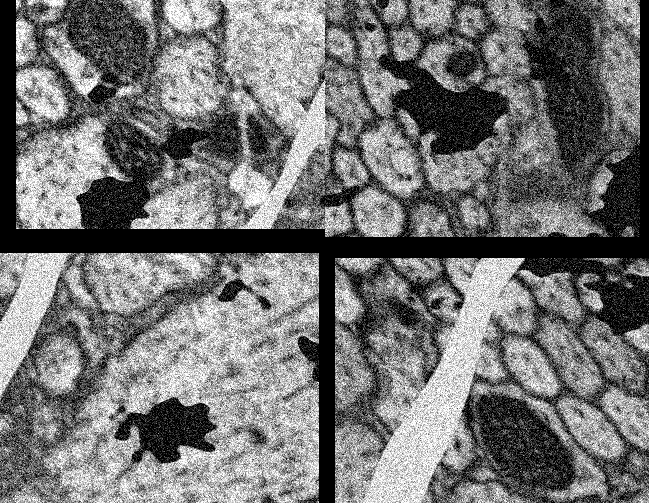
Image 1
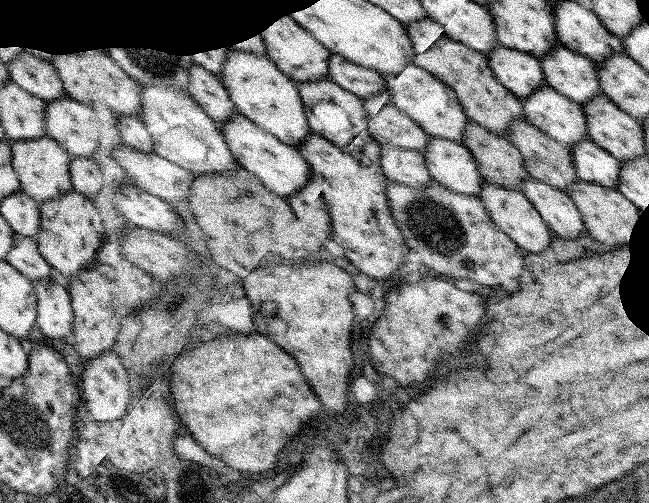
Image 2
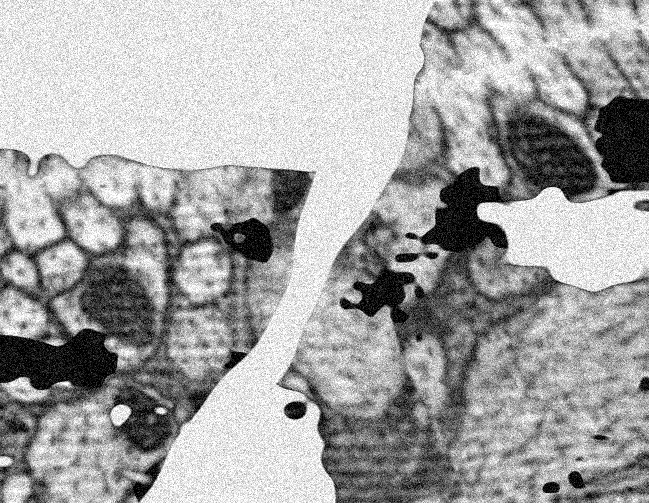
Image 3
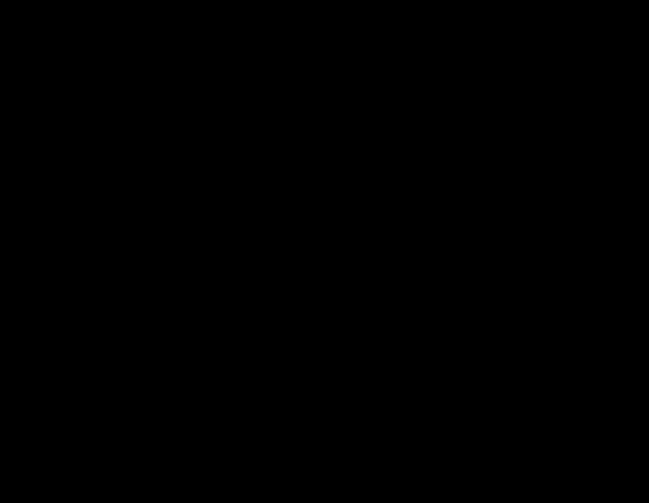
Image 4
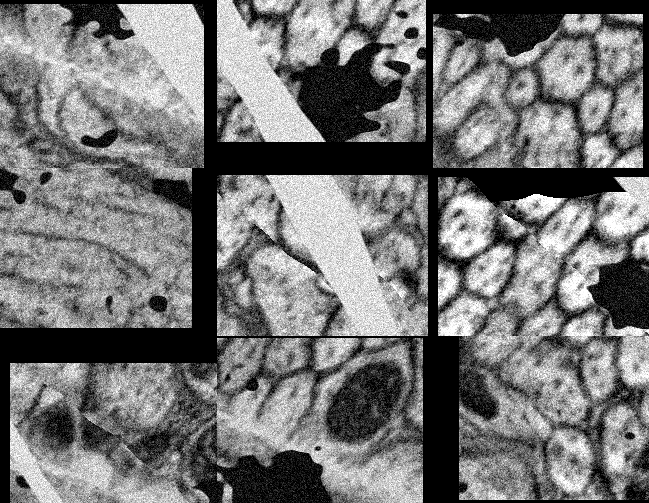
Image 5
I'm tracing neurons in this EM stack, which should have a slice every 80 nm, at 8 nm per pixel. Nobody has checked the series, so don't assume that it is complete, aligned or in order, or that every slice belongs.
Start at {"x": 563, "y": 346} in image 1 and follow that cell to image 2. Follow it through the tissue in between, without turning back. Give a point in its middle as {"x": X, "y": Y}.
{"x": 501, "y": 161}

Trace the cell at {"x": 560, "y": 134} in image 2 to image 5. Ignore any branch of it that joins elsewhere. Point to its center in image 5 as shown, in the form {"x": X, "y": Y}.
{"x": 460, "y": 319}

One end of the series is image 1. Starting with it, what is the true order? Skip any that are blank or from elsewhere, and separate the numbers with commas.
1, 3, 5, 2

